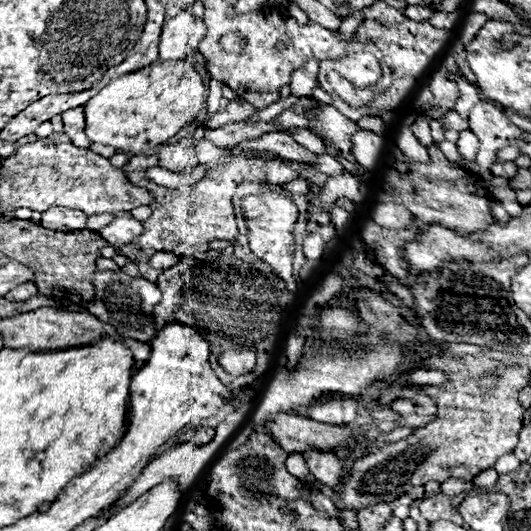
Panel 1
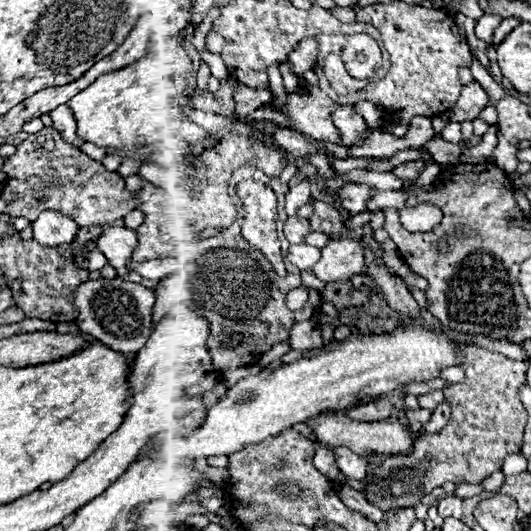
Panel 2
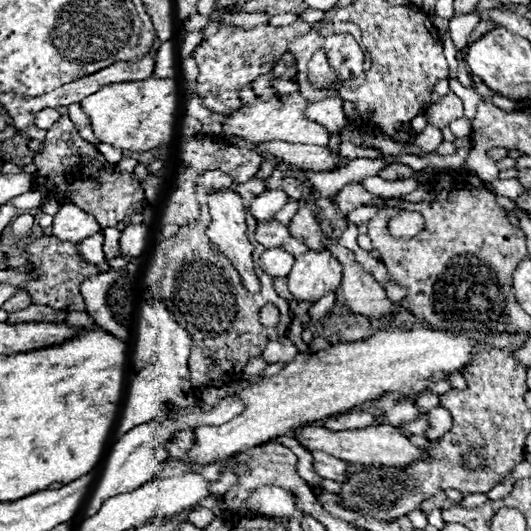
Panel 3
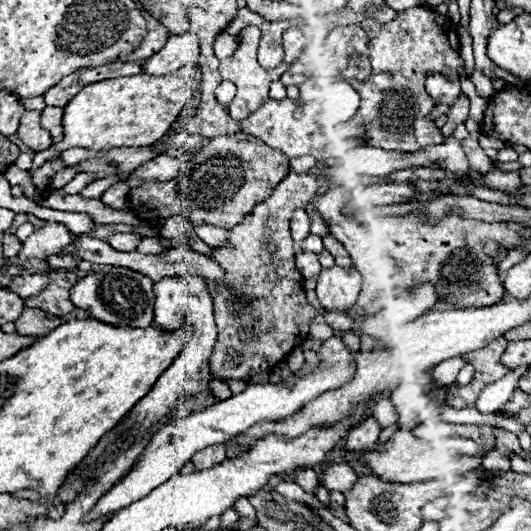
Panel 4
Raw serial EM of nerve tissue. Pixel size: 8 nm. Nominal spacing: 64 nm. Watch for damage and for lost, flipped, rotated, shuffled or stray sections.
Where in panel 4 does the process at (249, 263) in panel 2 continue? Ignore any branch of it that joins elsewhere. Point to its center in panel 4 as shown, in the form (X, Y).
(271, 295)

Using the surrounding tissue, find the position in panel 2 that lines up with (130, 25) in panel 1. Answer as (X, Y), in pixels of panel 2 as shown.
(120, 17)

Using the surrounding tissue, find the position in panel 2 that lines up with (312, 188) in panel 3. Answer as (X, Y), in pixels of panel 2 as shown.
(329, 189)

